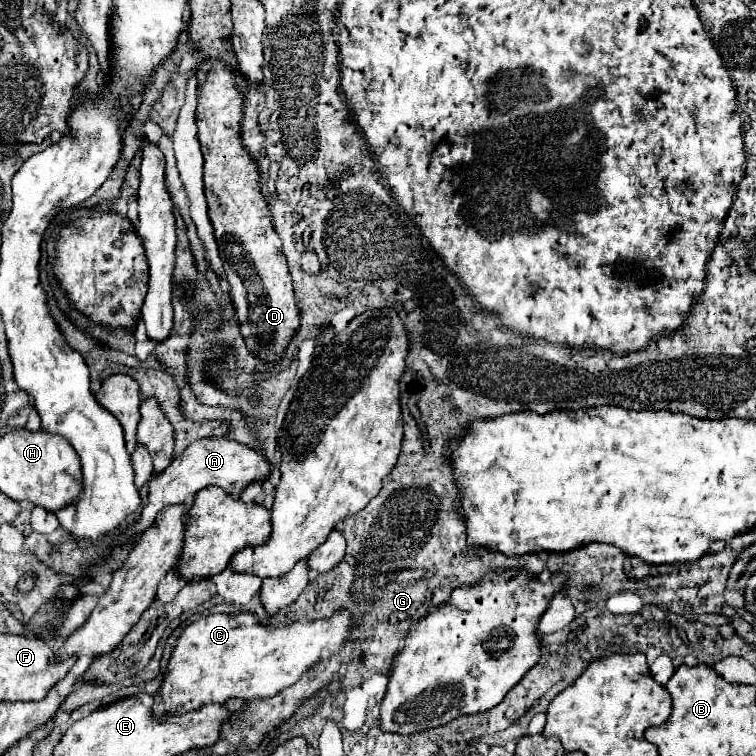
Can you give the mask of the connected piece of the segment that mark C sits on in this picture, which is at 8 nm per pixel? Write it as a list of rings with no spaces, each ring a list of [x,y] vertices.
[[[341,611],[331,619],[299,621],[299,623],[289,623],[287,627],[263,627],[257,621],[253,621],[251,613],[201,617],[199,621],[187,625],[185,631],[181,633],[171,653],[167,671],[163,675],[163,683],[155,693],[155,703],[151,713],[155,715],[157,721],[163,721],[169,715],[185,715],[209,703],[223,705],[229,699],[249,701],[249,699],[275,697],[279,691],[293,685],[317,661],[333,653],[339,653],[349,637],[351,631],[349,623],[351,623],[351,615],[347,615],[347,611]]]

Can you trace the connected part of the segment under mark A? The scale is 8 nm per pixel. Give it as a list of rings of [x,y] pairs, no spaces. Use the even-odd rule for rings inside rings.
[[[225,437],[199,439],[199,441],[191,443],[179,457],[175,457],[171,461],[171,465],[167,467],[167,471],[155,475],[149,481],[149,493],[147,493],[149,501],[143,507],[139,519],[131,527],[127,527],[127,531],[121,533],[121,537],[111,547],[129,543],[133,537],[139,537],[145,529],[149,529],[155,523],[155,517],[163,507],[167,507],[167,505],[191,505],[191,499],[195,497],[195,493],[201,491],[203,487],[215,485],[215,487],[221,487],[225,493],[235,493],[235,491],[239,493],[251,481],[265,477],[267,471],[269,471],[269,463],[259,453],[255,453],[255,449],[251,449],[247,445],[229,441]]]

